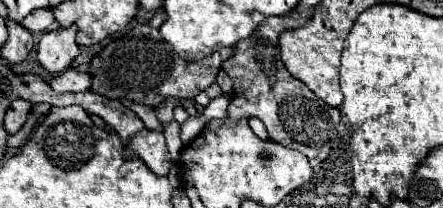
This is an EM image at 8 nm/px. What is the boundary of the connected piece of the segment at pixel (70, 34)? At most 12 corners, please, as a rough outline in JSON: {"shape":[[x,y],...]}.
{"shape":[[76,26],[46,32],[38,62],[62,74],[80,54]]}

